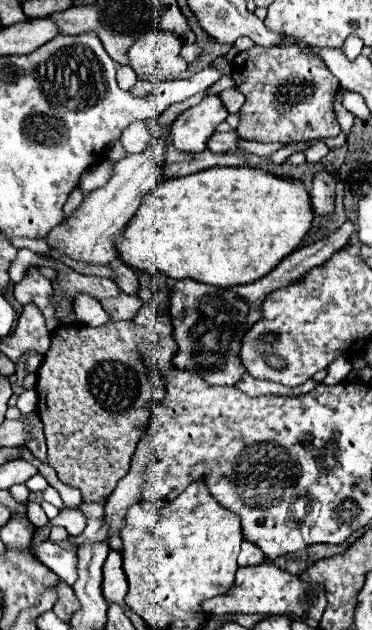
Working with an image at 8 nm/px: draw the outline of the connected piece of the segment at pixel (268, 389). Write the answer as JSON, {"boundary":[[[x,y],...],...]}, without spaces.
{"boundary":[[[244,375],[244,379],[240,379],[240,383],[236,383],[236,387],[246,393],[248,397],[262,397],[262,395],[282,395],[282,397],[294,397],[294,395],[304,395],[308,391],[312,391],[318,383],[314,379],[310,379],[306,385],[300,385],[296,389],[284,387],[280,383],[268,383],[262,379],[254,379],[252,375]]]}

